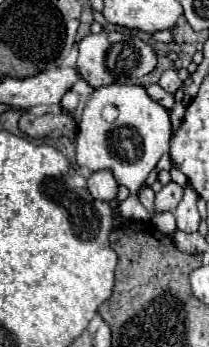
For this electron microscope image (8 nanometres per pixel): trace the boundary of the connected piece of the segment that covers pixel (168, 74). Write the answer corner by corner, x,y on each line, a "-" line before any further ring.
177,68
165,70
165,72
161,74
161,78
159,78
159,86
161,86
163,90
175,94
175,90
181,86
181,80
179,80
179,76
177,76

